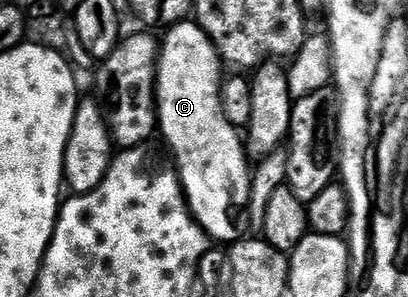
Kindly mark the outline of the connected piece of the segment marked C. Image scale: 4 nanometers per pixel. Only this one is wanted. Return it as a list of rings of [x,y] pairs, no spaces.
[[[185,20],[182,22],[177,22],[175,26],[167,27],[165,34],[168,34],[168,35],[165,36],[164,42],[163,42],[163,38],[162,38],[162,45],[159,47],[159,50],[158,50],[158,65],[156,68],[156,105],[158,107],[158,130],[159,130],[159,133],[161,135],[164,133],[164,138],[166,141],[168,141],[169,148],[172,149],[173,155],[171,154],[171,157],[174,159],[174,165],[175,165],[175,167],[180,175],[180,184],[181,184],[181,186],[184,187],[184,196],[188,200],[188,209],[192,211],[192,216],[193,216],[193,218],[195,218],[196,223],[198,223],[199,226],[201,226],[202,229],[208,234],[209,239],[211,239],[211,241],[213,243],[224,244],[224,243],[220,243],[220,242],[226,242],[225,244],[233,244],[233,243],[239,242],[239,240],[243,239],[245,237],[245,234],[246,234],[246,215],[248,212],[248,202],[251,200],[251,184],[252,184],[253,171],[250,169],[250,165],[248,166],[247,156],[244,155],[244,150],[246,151],[245,143],[242,141],[242,138],[241,138],[242,143],[240,143],[240,138],[238,135],[236,135],[236,134],[239,134],[237,127],[232,126],[230,124],[230,120],[226,120],[226,116],[222,112],[222,100],[220,99],[220,88],[222,85],[222,73],[220,74],[220,66],[222,67],[221,56],[220,56],[219,52],[217,52],[217,50],[216,50],[216,45],[213,44],[211,42],[211,40],[209,40],[209,38],[206,36],[206,32],[204,31],[204,29],[202,29],[199,22],[197,22],[195,20]]]

